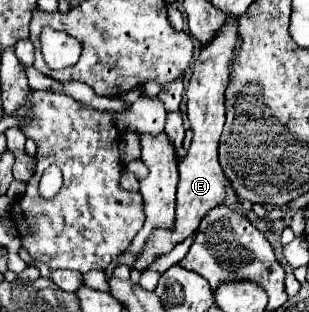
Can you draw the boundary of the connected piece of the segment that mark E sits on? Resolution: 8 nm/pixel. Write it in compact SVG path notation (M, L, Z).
M227 17L227 25L215 35L211 43L201 49L199 59L193 65L193 75L187 85L187 117L191 123L191 145L187 155L179 161L179 187L177 187L177 207L175 207L175 227L173 231L153 231L151 239L147 239L147 247L143 247L143 255L137 257L135 269L145 271L157 257L175 249L175 245L183 243L189 235L195 233L199 221L207 215L209 209L217 207L225 199L225 175L217 161L217 145L221 137L221 129L225 123L225 87L229 81L229 63L233 59L233 47L237 39L237 19Z

